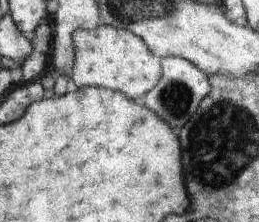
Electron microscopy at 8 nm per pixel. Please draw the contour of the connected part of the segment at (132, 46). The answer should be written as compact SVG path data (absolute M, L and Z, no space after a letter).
M99 25L93 30L76 30L72 41L75 57L70 75L78 88L92 86L118 90L134 101L146 95L160 81L161 58L150 53L142 39L132 32Z

